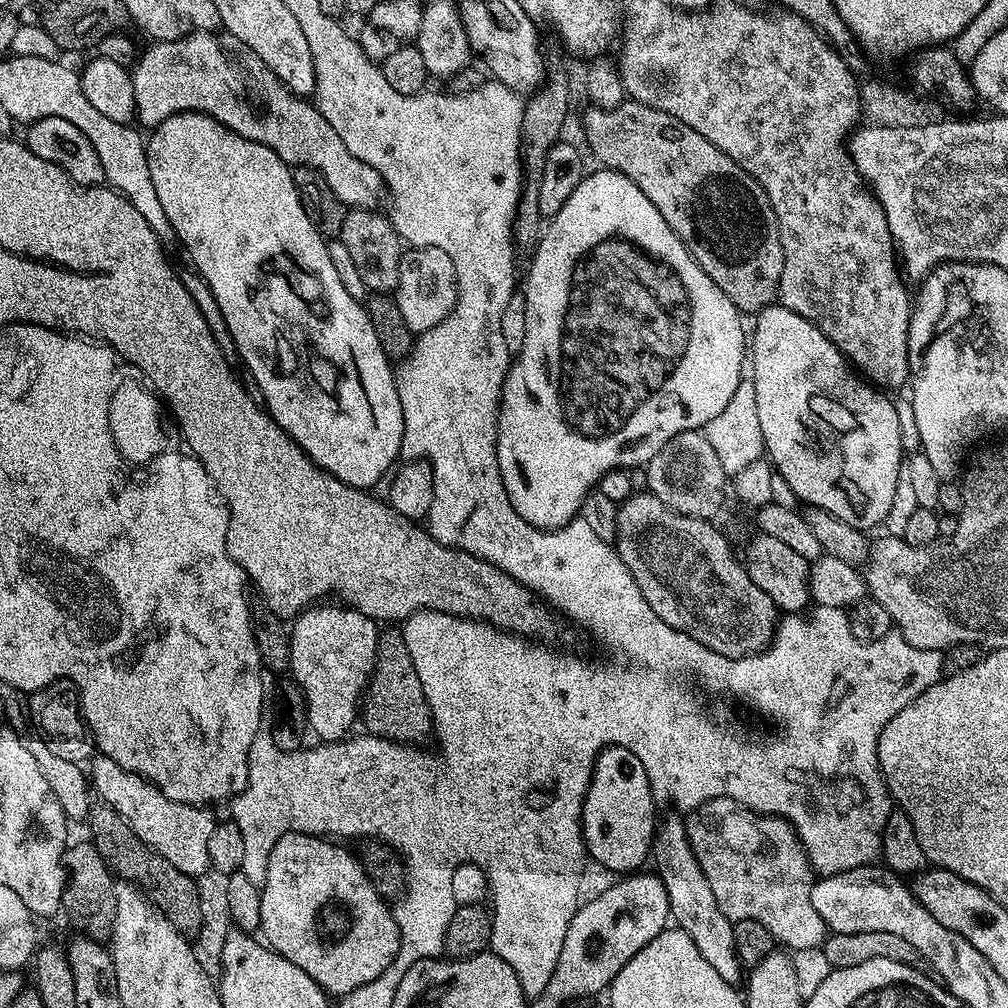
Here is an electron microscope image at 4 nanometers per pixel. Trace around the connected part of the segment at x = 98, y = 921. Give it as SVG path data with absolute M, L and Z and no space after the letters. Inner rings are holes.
M87 839L69 843L64 849L64 902L63 911L77 924L83 935L104 938L111 933L114 922L114 876L108 862Z

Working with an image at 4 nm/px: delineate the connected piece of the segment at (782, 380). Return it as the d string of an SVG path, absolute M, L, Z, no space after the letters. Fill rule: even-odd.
M773 302L768 305L767 308L761 310L761 312L755 313L754 320L756 320L756 333L751 333L750 336L750 378L754 382L754 402L758 402L758 423L762 426L762 438L764 439L764 450L767 459L770 461L771 466L778 473L779 479L784 479L784 484L801 500L801 505L810 508L821 508L826 510L830 514L834 514L834 518L842 518L842 522L846 522L850 526L859 528L861 530L869 530L877 524L877 526L883 525L884 519L890 514L890 505L894 503L894 490L898 490L898 478L902 471L902 457L905 455L904 447L902 446L902 434L898 434L898 414L896 413L896 405L890 399L887 400L885 393L881 391L879 387L873 386L853 365L850 363L848 357L841 354L836 349L834 342L830 342L830 338L826 338L826 334L822 334L822 330L818 330L818 326L811 324L806 318L802 318L802 314L798 314L794 310L784 307L779 302Z

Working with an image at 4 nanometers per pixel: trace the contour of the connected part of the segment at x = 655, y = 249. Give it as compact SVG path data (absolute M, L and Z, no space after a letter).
M601 167L600 172L589 171L582 182L578 182L578 190L566 198L566 206L558 210L556 216L547 221L542 235L531 253L532 265L528 268L528 277L523 277L522 291L526 298L526 339L522 350L515 353L514 359L508 365L508 373L504 379L504 389L500 395L500 421L496 431L496 457L502 474L502 482L506 486L506 494L535 528L551 530L561 528L577 519L584 507L584 499L599 485L600 479L607 472L616 468L629 470L647 466L678 434L694 432L703 429L704 425L715 418L726 407L726 402L738 390L740 381L746 372L746 332L741 312L734 302L718 290L718 286L702 270L690 250L674 234L658 212L658 206L626 178L626 174L618 174L614 170Z

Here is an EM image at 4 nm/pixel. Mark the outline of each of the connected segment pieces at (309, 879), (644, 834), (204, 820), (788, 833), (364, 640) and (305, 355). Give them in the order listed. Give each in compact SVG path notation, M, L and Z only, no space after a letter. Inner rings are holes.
M288 832L282 838L278 838L278 842L274 842L274 850L270 850L270 858L266 866L266 882L260 889L262 918L260 919L259 931L264 932L264 936L262 935L263 943L273 948L282 958L294 962L294 966L298 966L298 970L306 970L306 974L310 974L310 978L314 978L314 982L318 982L318 986L324 989L329 997L339 998L370 982L374 982L392 965L400 949L400 931L389 901L380 895L380 892L374 886L374 882L370 882L357 853L355 851L347 852L346 849L339 848L338 845L331 844L328 840L331 839L311 832Z
M609 746L602 749L596 755L592 781L584 799L584 813L580 819L587 855L619 874L632 874L643 869L644 859L646 861L649 859L652 850L652 837L656 834L658 823L656 811L658 811L658 805L652 798L648 772L638 757L622 746Z
M96 754L91 757L92 772L90 768L90 788L96 792L103 803L109 804L118 815L125 820L146 842L146 846L153 848L166 862L178 866L182 874L193 878L200 878L204 871L210 868L209 849L210 834L213 833L218 816L212 813L213 809L199 804L183 804L174 802L174 798L166 798L162 790L158 790L156 785L145 780L144 777L118 766L114 758L103 754Z
M723 796L698 806L686 823L694 858L698 858L698 866L714 890L718 910L726 918L760 922L777 945L792 952L823 945L828 927L810 902L814 869L790 821L755 812Z
M317 602L291 621L290 676L304 695L313 737L320 736L316 738L324 742L340 742L358 724L364 689L376 670L379 641L377 621L340 602Z
M179 112L166 118L159 126L151 129L146 147L150 182L154 182L158 202L162 202L162 211L166 213L168 219L167 227L176 231L177 238L184 243L184 248L192 259L191 267L199 272L200 277L210 286L218 302L218 310L222 310L222 318L226 322L228 332L236 343L236 352L244 359L244 364L248 367L253 382L256 383L255 391L272 421L282 426L282 430L286 430L286 434L294 438L296 445L317 466L329 472L334 478L338 478L343 484L348 484L351 488L375 489L375 484L384 475L387 477L393 471L402 446L404 415L402 402L398 402L394 368L378 342L378 334L370 322L367 307L361 301L355 300L346 291L346 286L342 286L342 278L338 278L338 270L334 270L334 262L330 262L328 240L321 236L314 222L306 218L306 210L302 210L302 202L294 186L292 168L285 160L278 158L278 154L274 154L270 146L262 146L262 142L242 138L242 134L234 134L234 130L222 126L222 122L201 112Z

